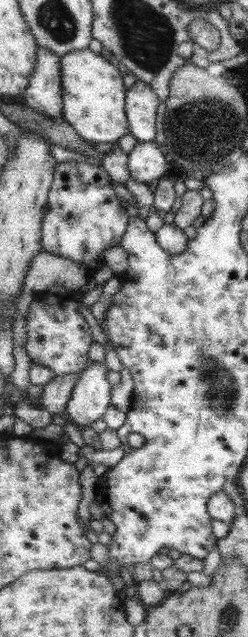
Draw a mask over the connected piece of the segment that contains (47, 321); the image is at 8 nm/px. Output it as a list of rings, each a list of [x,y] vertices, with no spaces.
[[[62,284],[52,286],[47,293],[38,294],[28,306],[26,318],[26,353],[32,363],[39,363],[51,368],[55,376],[77,374],[90,365],[89,348],[93,344],[91,326],[79,313],[79,302],[85,292],[68,290]]]

